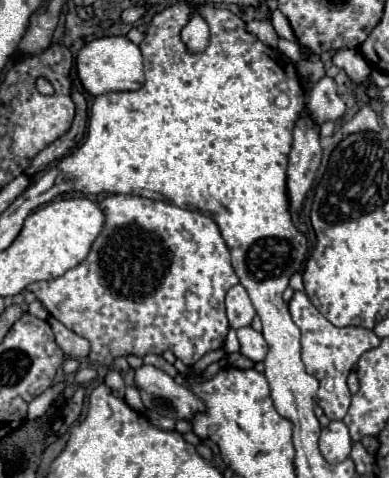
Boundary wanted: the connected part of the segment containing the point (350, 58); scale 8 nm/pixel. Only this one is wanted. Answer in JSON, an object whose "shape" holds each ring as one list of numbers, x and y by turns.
{"shape":[[338,49,334,55,334,65,344,69,348,73,348,77,356,83,364,81,370,75,370,67,366,63,366,59,362,57,360,51,348,51,348,49]]}

